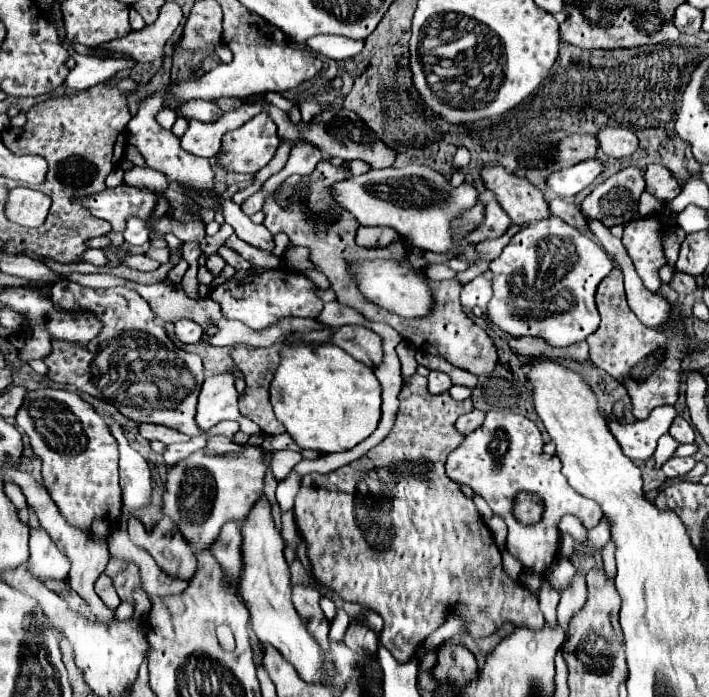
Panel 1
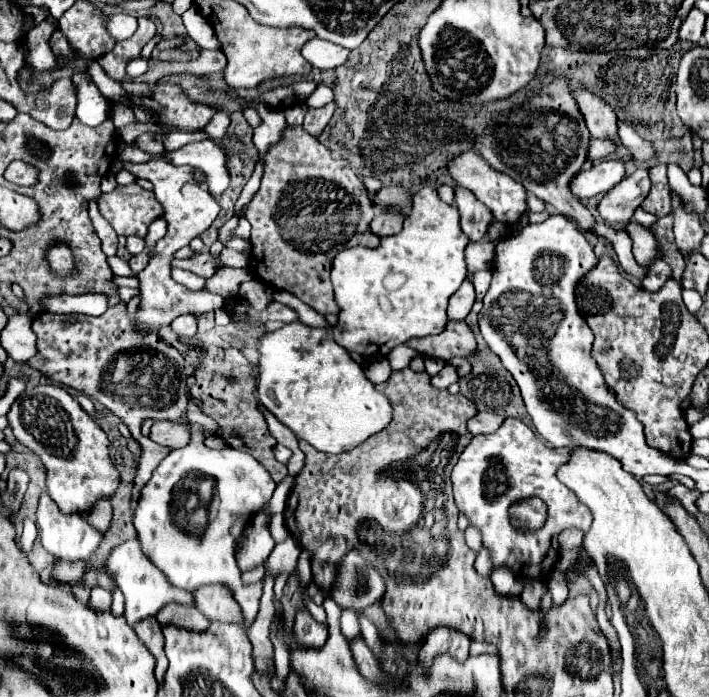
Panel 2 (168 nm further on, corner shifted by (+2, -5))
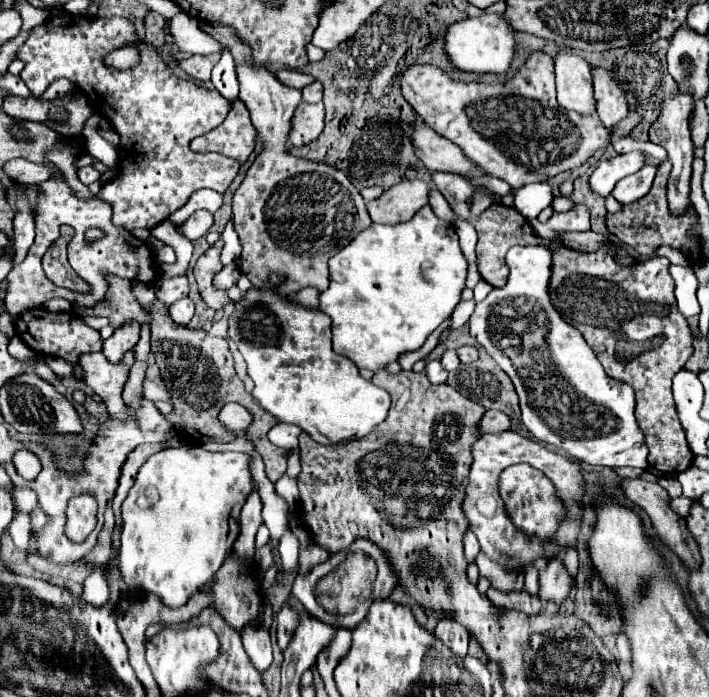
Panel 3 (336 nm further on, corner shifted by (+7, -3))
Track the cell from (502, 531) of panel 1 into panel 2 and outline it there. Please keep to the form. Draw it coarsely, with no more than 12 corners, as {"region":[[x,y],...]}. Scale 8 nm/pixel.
{"region":[[483,546],[477,554],[475,568],[481,576],[493,570],[491,552]]}

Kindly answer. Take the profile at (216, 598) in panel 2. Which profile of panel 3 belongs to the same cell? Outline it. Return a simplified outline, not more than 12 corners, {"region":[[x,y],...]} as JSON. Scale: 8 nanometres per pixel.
{"region":[[248,626],[244,650],[252,664],[266,672],[272,664],[268,630]]}

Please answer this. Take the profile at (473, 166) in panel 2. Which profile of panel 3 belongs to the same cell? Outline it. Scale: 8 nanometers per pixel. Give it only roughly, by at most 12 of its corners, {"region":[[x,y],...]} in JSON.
{"region":[[410,124],[414,154],[428,170],[482,176],[454,142]]}

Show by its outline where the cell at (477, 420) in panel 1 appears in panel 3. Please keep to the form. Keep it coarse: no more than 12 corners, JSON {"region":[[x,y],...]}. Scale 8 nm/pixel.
{"region":[[488,410],[482,418],[482,432],[508,430],[512,426],[504,412]]}

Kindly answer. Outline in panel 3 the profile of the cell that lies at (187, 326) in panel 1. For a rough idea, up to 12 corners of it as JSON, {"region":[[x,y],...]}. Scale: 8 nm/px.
{"region":[[190,298],[176,300],[170,316],[176,324],[188,324],[194,316]]}

